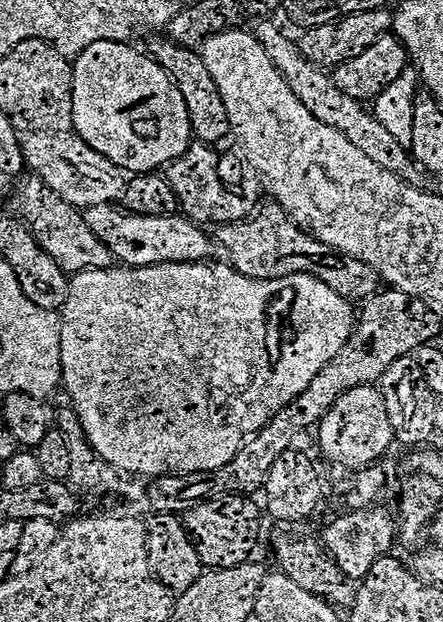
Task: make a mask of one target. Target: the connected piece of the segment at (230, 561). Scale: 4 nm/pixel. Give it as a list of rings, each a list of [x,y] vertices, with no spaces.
[[[222,495],[219,499],[207,499],[187,508],[183,512],[184,527],[192,539],[193,545],[198,549],[198,557],[203,561],[205,568],[234,569],[234,565],[242,565],[253,558],[256,551],[256,542],[260,539],[260,511],[256,508],[257,500],[243,495]]]

